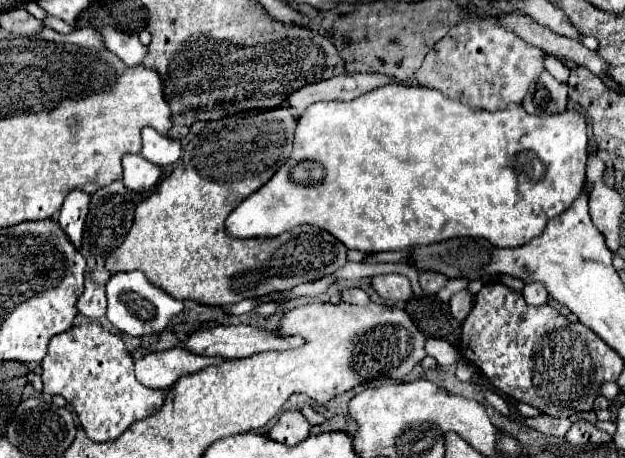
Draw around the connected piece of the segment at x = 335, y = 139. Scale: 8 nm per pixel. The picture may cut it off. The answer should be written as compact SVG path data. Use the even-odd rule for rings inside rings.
M386 85L366 93L356 101L320 101L308 107L308 111L300 117L296 135L294 135L294 153L292 157L278 169L278 173L262 185L256 193L246 197L226 219L226 231L232 237L248 239L248 237L276 237L284 231L308 223L326 229L338 241L342 241L348 249L358 249L364 253L378 253L378 251L404 251L418 245L430 245L448 241L454 237L480 237L488 239L494 247L520 247L530 239L538 237L548 219L566 211L572 201L580 195L586 183L584 167L588 159L588 131L586 119L570 109L560 113L544 113L544 115L530 115L522 107L522 103L508 105L502 111L486 111L486 109L470 109L466 103L458 99L450 99L436 89L428 87L410 87L410 85ZM312 165L322 167L322 175L314 173Z

